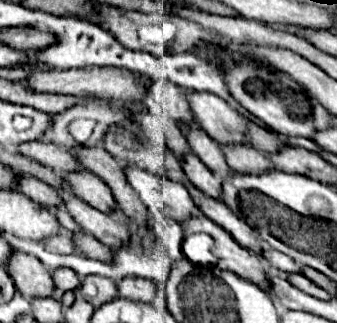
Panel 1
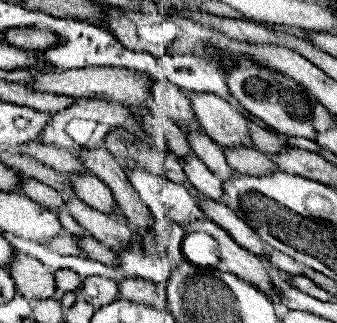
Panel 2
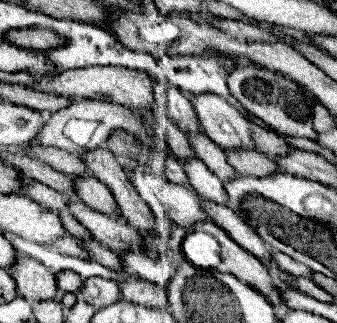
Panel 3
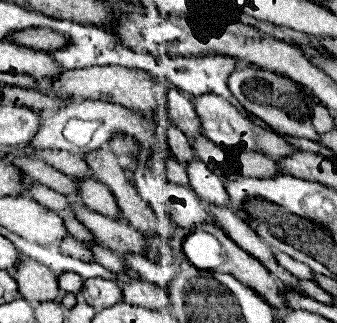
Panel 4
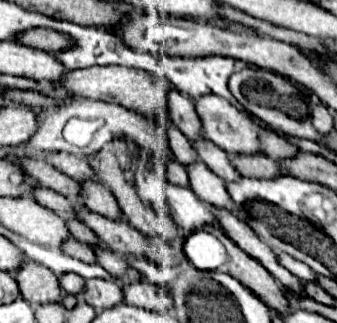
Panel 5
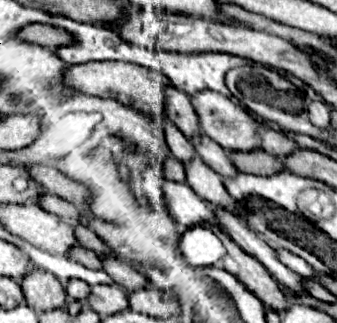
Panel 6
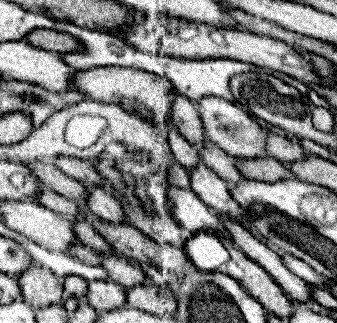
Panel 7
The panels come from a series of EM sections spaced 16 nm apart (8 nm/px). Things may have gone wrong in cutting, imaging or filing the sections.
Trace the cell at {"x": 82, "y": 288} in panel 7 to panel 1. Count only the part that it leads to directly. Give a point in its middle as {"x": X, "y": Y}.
{"x": 66, "y": 280}

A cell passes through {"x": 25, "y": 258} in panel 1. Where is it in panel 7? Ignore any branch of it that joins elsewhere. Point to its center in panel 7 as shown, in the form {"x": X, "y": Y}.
{"x": 40, "y": 289}

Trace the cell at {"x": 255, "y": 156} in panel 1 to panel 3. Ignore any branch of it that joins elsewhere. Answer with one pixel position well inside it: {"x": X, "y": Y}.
{"x": 246, "y": 163}

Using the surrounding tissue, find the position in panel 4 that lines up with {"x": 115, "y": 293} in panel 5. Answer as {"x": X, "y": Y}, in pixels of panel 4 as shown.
{"x": 115, "y": 293}

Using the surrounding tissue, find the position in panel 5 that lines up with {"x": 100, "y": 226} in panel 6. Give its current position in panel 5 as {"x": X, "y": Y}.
{"x": 96, "y": 221}

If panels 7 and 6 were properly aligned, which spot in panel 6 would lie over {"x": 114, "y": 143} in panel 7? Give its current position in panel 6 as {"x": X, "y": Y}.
{"x": 110, "y": 138}

